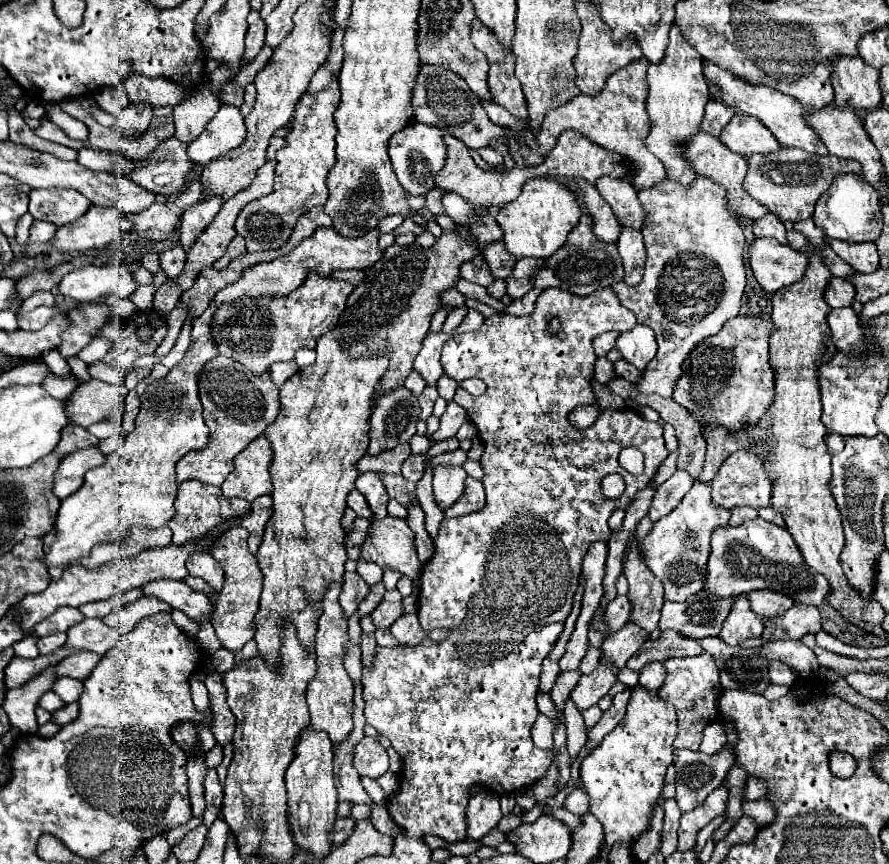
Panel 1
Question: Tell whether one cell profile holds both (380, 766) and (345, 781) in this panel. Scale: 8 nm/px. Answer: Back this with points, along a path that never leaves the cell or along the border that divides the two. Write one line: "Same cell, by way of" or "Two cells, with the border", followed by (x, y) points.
Two cells, with the border (361, 777), (353, 765), (353, 749), (358, 745), (358, 742), (360, 742), (362, 738), (365, 738), (365, 736)

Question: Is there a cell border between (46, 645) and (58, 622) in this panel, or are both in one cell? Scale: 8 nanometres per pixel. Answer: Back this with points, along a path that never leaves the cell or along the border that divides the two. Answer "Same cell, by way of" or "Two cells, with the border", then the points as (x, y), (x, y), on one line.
Two cells, with the border (38, 637), (49, 636), (51, 635), (51, 633), (66, 633)

